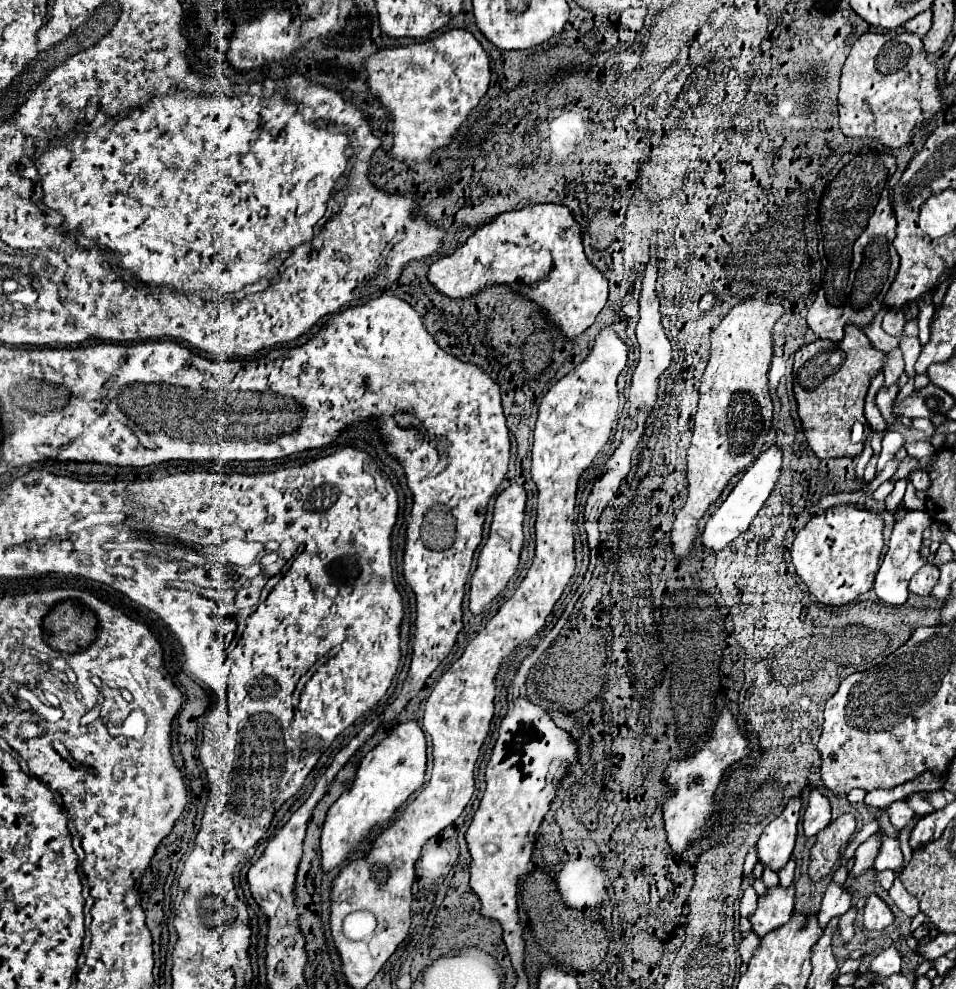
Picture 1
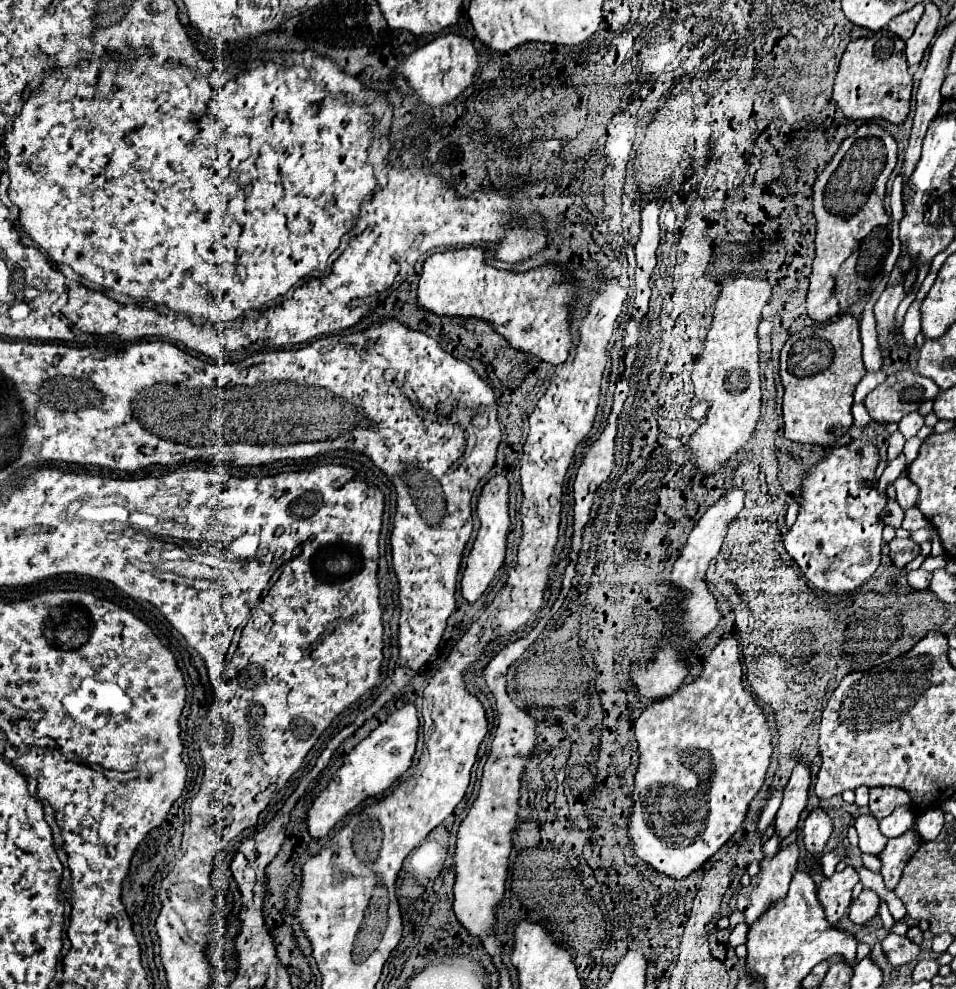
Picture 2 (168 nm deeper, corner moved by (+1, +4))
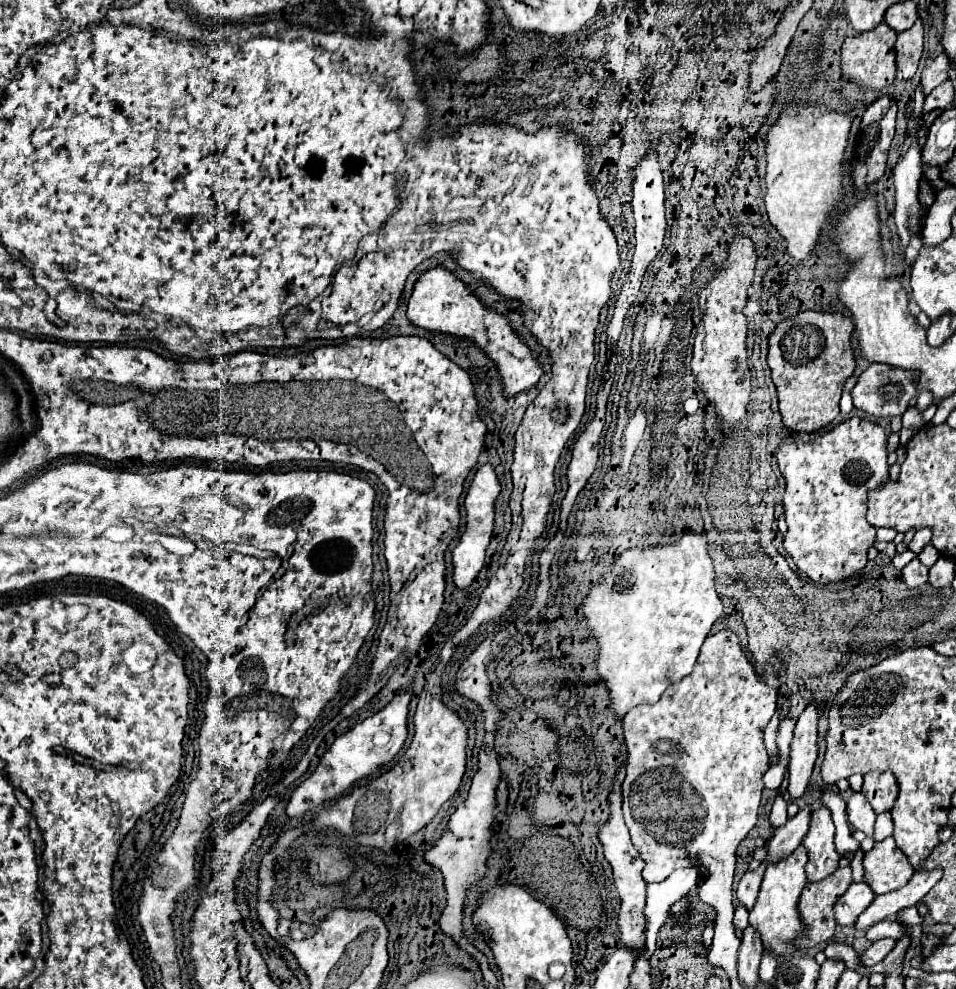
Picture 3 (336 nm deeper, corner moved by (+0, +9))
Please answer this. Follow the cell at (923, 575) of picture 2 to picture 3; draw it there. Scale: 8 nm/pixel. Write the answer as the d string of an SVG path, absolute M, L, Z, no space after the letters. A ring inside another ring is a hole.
M914 558L910 564L906 564L902 568L902 580L906 582L906 586L916 588L928 582L928 568L924 564L920 564L918 558Z

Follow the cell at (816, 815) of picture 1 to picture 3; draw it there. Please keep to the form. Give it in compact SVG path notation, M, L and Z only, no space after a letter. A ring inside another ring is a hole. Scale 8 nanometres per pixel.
M818 808L812 812L810 830L802 844L808 850L808 864L806 864L806 880L818 882L824 880L838 868L840 854L834 846L834 824L830 818L828 808Z

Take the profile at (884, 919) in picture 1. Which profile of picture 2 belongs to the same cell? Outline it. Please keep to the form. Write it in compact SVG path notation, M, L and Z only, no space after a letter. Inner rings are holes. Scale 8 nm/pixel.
M863 889L861 895L851 903L851 911L849 911L849 919L857 925L863 925L867 921L871 921L877 911L879 911L879 895L873 889Z

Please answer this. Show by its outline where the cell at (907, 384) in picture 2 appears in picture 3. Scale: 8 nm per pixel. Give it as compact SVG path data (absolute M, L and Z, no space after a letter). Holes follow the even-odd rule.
M872 364L868 366L868 370L864 370L858 376L856 386L850 392L852 402L858 410L864 410L876 418L884 418L884 416L902 416L908 408L910 398L918 396L918 384L916 384L916 374L908 372L908 370L900 370L888 364Z

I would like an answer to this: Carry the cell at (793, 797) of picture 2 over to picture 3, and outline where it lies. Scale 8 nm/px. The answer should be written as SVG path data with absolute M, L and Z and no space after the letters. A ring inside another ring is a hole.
M808 704L806 710L800 714L796 726L794 726L794 738L790 744L790 784L788 794L792 800L798 800L806 784L810 780L816 756L818 756L818 710L816 704Z

